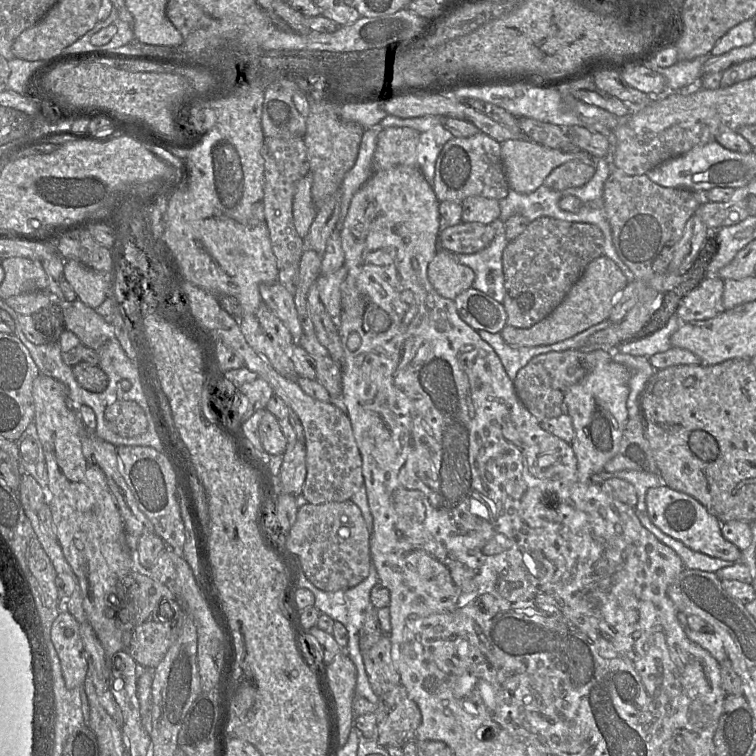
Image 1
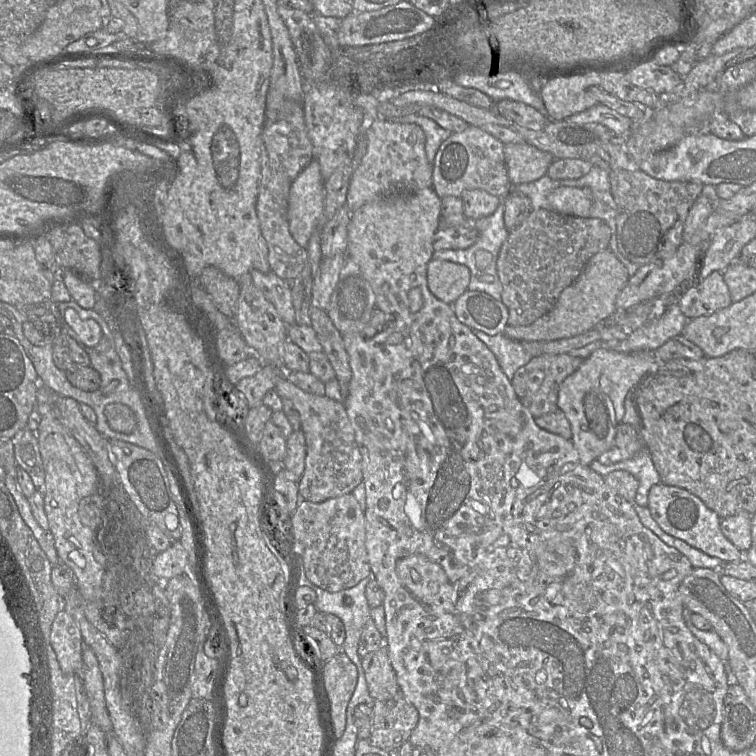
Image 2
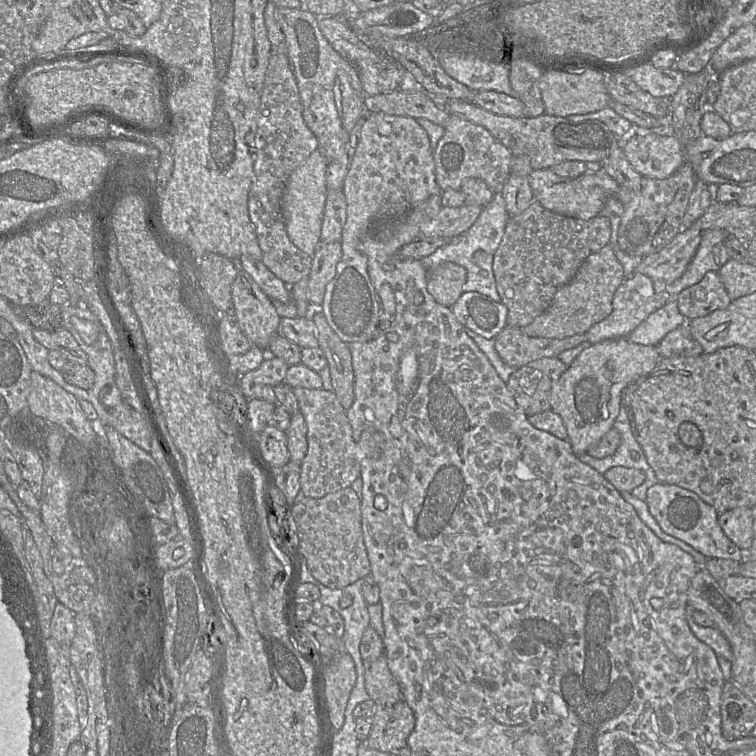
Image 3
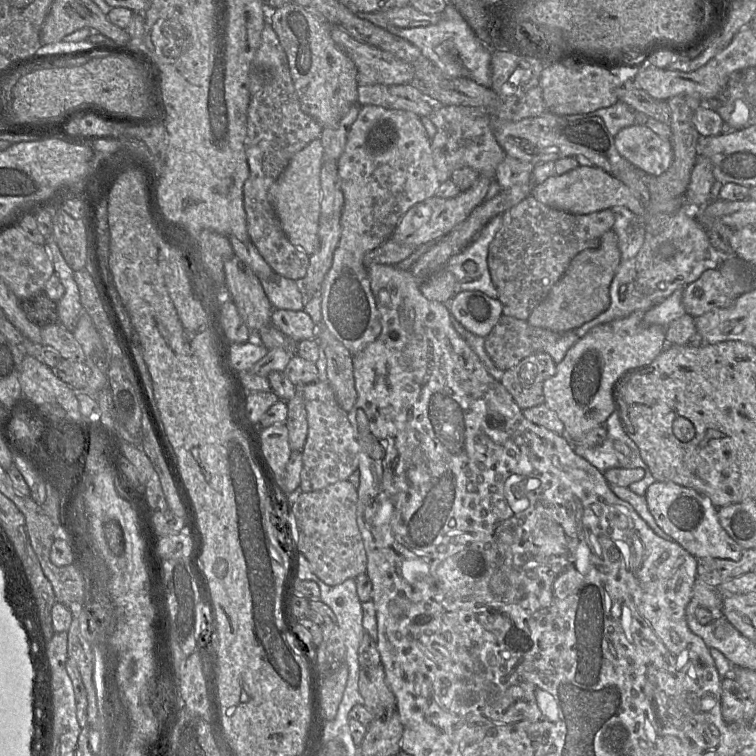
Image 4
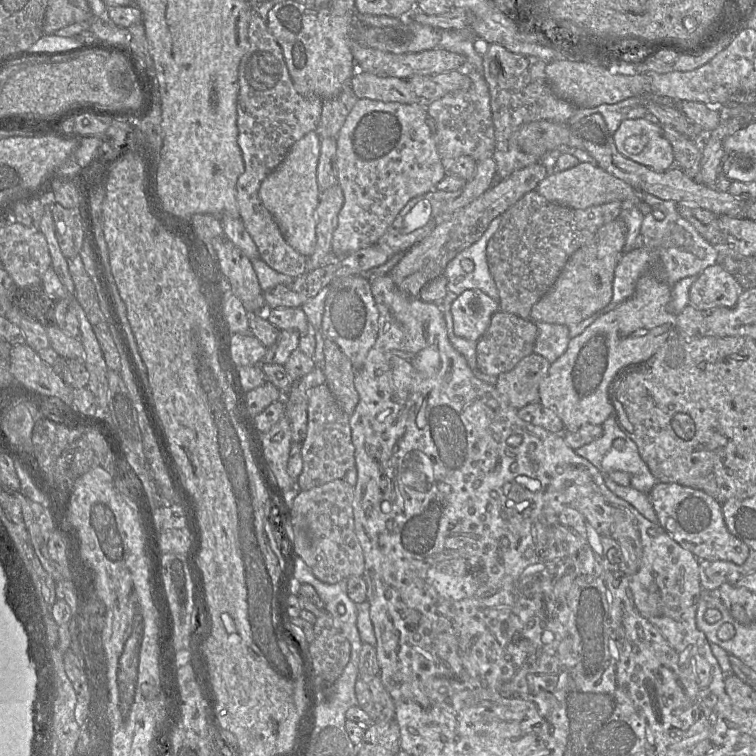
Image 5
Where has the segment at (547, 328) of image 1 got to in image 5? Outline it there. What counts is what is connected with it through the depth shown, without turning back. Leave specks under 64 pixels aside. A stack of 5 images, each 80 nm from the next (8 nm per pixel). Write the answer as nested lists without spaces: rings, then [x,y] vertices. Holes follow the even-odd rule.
[[[620,218],[601,226],[589,243],[570,256],[552,287],[532,306],[529,319],[569,327],[606,307],[612,298],[614,271],[626,235],[626,224]]]

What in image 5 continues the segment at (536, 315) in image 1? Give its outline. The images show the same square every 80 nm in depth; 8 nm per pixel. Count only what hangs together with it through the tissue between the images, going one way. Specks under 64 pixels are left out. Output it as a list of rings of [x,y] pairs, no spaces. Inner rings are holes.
[[[536,190],[522,196],[502,214],[502,221],[486,247],[487,264],[499,293],[499,309],[529,319],[532,306],[552,287],[570,256],[589,243],[597,230],[618,218],[622,203],[618,201],[573,209],[548,201]]]

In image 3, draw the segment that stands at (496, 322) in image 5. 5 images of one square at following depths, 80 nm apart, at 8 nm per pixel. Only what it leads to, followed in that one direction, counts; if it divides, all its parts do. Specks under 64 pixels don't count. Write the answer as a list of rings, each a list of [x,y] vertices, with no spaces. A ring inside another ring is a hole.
[[[507,324],[494,338],[494,347],[504,363],[520,368],[543,357],[557,357],[585,341],[585,333],[562,339],[530,337],[520,327]]]

